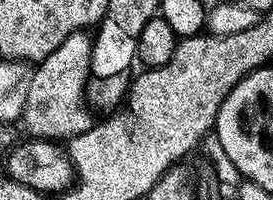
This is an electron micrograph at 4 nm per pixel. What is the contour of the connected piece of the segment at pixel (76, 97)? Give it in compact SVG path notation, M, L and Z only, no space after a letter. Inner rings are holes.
M85 30L72 33L48 57L33 68L28 97L22 110L21 126L25 134L35 139L53 141L69 140L71 137L93 127L96 119L90 116L87 106L87 80L90 79L90 48L92 39Z

